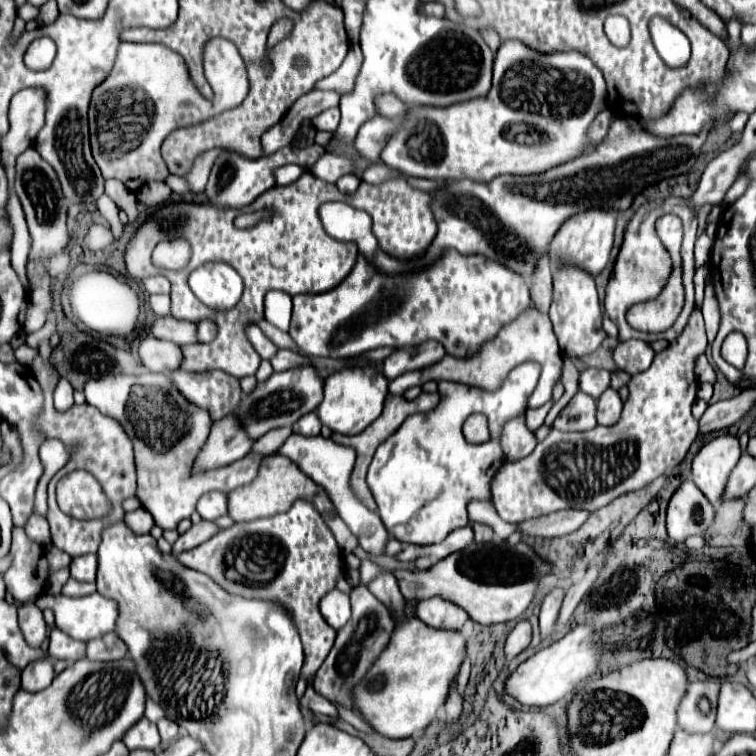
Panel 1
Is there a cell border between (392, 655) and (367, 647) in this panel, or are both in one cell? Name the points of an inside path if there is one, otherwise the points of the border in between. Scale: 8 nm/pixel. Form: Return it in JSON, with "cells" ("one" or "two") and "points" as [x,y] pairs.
{"cells":"two","points":[[360,715],[360,710],[355,704],[354,689],[363,681],[371,666],[375,664],[383,650],[389,645],[391,634],[396,630],[399,620]]}

